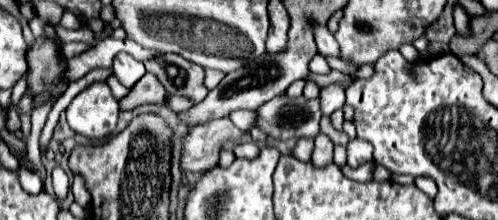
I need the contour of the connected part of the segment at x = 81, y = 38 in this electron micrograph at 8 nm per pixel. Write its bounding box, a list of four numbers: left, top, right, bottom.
[55,26,97,44]

